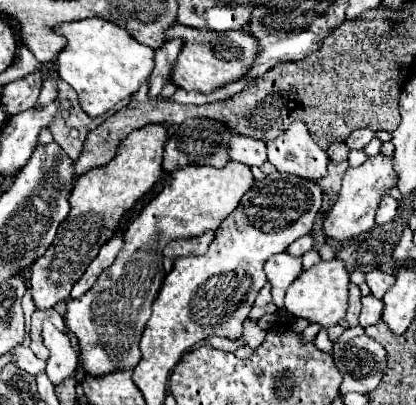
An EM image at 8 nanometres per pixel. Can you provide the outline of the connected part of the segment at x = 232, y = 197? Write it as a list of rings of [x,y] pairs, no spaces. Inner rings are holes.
[[[238,161],[228,163],[226,167],[208,167],[208,165],[188,165],[170,171],[164,189],[142,209],[138,219],[130,223],[130,227],[124,233],[124,247],[118,253],[116,261],[100,273],[96,283],[88,293],[84,293],[80,299],[70,299],[66,303],[66,327],[78,337],[78,363],[82,369],[92,377],[104,377],[112,371],[126,371],[134,369],[140,361],[140,335],[144,331],[144,323],[150,319],[150,307],[160,291],[160,285],[166,277],[162,267],[162,251],[168,241],[180,239],[180,237],[196,237],[204,231],[212,229],[216,231],[220,223],[236,209],[242,195],[252,187],[254,177],[250,173],[250,167]]]

